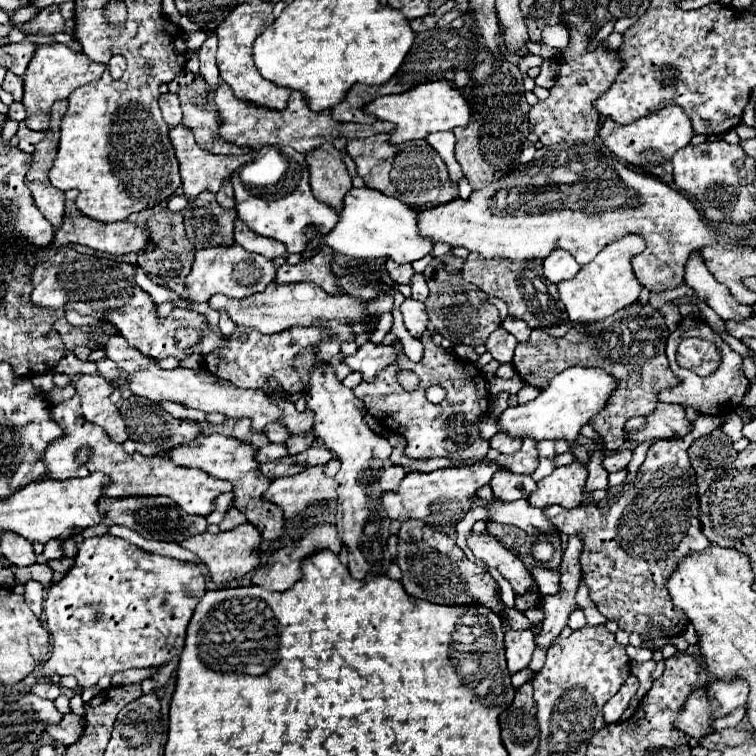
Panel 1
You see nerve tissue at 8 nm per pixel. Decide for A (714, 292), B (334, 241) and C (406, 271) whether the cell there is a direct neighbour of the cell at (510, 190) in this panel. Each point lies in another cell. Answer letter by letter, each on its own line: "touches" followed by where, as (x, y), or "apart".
A: touches (685, 263)
B: touches (420, 232)
C: apart

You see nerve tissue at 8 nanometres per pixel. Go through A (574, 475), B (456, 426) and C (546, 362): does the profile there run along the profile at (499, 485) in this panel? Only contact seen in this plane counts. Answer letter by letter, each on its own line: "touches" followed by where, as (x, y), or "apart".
A: touches (533, 491)
B: apart
C: apart

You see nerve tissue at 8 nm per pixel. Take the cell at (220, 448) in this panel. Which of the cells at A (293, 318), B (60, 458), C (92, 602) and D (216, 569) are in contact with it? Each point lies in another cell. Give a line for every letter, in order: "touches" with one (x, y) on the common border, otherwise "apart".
A: apart
B: touches (198, 469)
C: apart
D: touches (256, 529)

